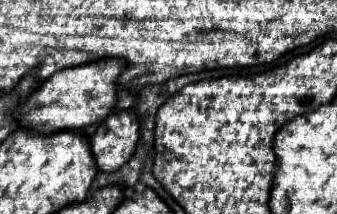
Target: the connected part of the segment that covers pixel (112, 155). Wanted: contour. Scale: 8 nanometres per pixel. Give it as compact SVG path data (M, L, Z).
M133 112L111 114L93 134L91 152L95 152L95 166L99 172L115 172L135 150L139 138L139 120Z

